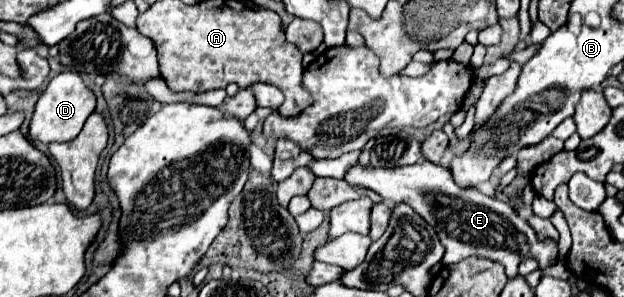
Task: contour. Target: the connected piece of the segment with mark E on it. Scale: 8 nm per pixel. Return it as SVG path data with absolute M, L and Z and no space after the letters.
M422 160L412 166L398 168L374 168L354 164L344 178L354 188L368 188L380 194L384 200L390 198L396 204L406 202L418 212L438 234L440 242L446 246L442 258L444 264L460 262L468 256L482 256L500 262L506 268L506 276L518 276L518 264L526 258L540 262L540 268L546 268L556 262L558 246L554 240L538 240L534 230L522 220L508 202L484 196L476 188L462 190L456 186L448 168Z

